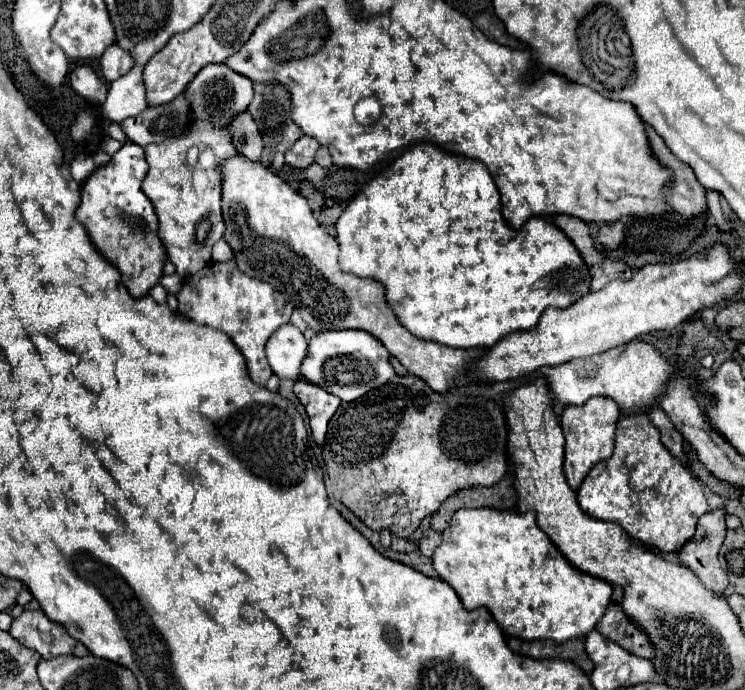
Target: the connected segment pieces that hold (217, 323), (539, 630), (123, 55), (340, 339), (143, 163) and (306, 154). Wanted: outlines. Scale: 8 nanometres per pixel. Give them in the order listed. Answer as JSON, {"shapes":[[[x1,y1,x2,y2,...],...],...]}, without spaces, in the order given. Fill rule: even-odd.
{"shapes":[[[227,260,211,262,201,272,189,276,179,290,177,300,179,312,187,318,195,320,197,324,207,324,223,330,243,354,251,380,259,386,267,384,271,368,265,358,265,344,279,326,289,322,293,312,293,304,285,300,285,296,277,292,277,288,261,280,253,280,251,276,245,276,237,268,235,260]],[[471,508,457,510,451,520,459,522,459,532,453,532,453,526,443,532,443,542,433,554,433,568,437,570,441,580,455,588,465,610,477,610,483,606,491,612,491,616,495,616,493,620,505,634,517,636,521,640,555,642,585,636,605,614,613,592,611,584,573,568,557,550,557,546,547,538,547,534,535,524,533,512,519,514,493,508]],[[111,44,105,54,101,56,101,72,103,72,103,78,107,82,111,80,117,80,119,76,127,74,131,68,133,68,135,60,129,52,125,52,123,48,119,48,117,44]],[[361,330,345,332,317,332,307,346,305,360,301,364,301,378,309,384,325,388,329,394,339,396,343,402,353,402,367,394,369,390,389,382,395,376,393,366,389,364,389,352,377,338]],[[127,142,123,148,113,154,111,164,95,170,89,180,81,186,81,206,77,208,77,220,89,230,91,240,99,250,117,264,123,274,123,284,133,298,145,296,163,276,163,264,167,260,167,252,157,238,157,218,153,216,153,204,141,192,141,182,147,174,149,166,143,154,143,148],[125,216,137,216,141,220,139,228,133,228]],[[301,136,289,152,285,152,285,162,293,168,309,168,315,162,315,152,319,150,317,140,311,136]]]}

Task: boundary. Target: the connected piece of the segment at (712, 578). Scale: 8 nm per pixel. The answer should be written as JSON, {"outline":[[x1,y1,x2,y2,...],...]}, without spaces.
{"outline":[[717,508,703,514,699,518,693,538,679,550,681,562,689,566,699,576,699,580,717,594,723,594,723,590,729,584,727,572,721,568,717,560,719,546,723,544,727,532,725,516,727,516,725,508]]}

